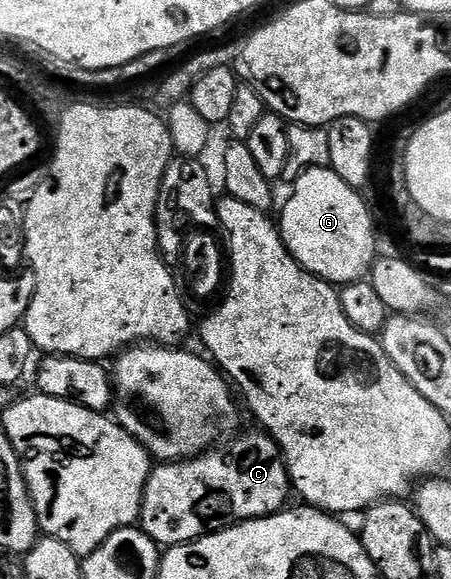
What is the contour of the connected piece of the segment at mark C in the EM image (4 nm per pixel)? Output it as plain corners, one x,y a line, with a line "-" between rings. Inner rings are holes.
257,430
247,435
239,434
195,459
166,461
151,470
142,498
140,527
152,542
167,548
177,547
179,543
191,543
212,531
233,527
239,521
276,515
287,506
286,498
292,495
292,484
290,474
286,471
286,461
278,450
278,442
265,430

